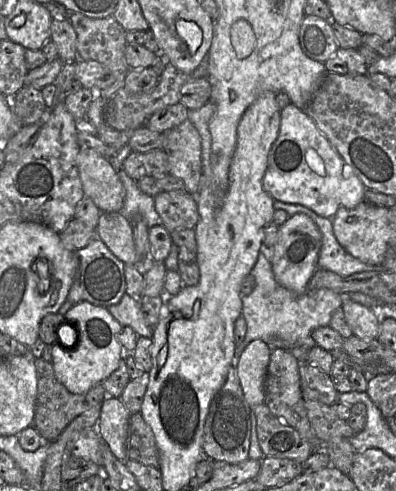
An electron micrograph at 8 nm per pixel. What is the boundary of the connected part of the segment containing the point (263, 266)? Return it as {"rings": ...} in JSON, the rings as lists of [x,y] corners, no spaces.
{"rings":[[[261,247],[257,261],[250,274],[255,278],[255,287],[250,295],[242,295],[241,315],[246,321],[246,334],[243,341],[236,345],[231,367],[237,370],[239,358],[253,340],[262,340],[271,351],[275,349],[291,350],[301,346],[313,330],[328,326],[332,313],[341,307],[344,295],[330,289],[307,290],[303,295],[296,295],[281,286],[275,279],[272,265],[272,249]]]}

